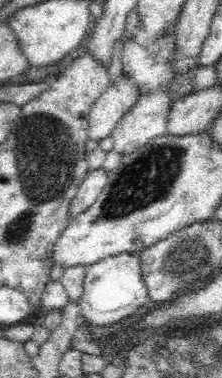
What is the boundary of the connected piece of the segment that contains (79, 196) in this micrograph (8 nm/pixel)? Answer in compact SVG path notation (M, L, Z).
M91 168L84 180L79 185L76 196L70 205L70 212L73 216L83 213L97 201L99 194L108 182L108 171L105 168Z

